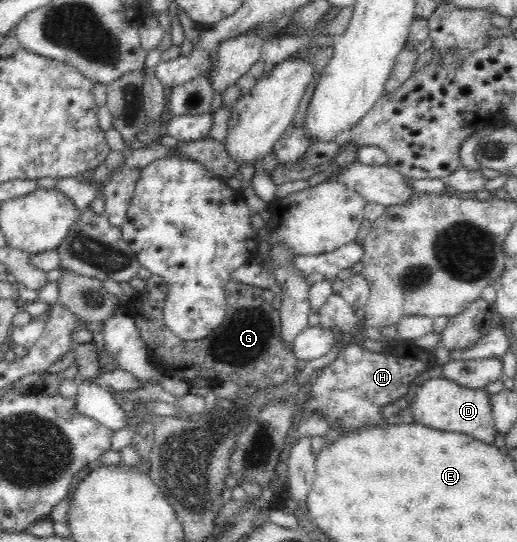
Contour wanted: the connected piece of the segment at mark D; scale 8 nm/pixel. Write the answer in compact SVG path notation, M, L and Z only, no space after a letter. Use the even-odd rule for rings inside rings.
M441 375L430 377L417 387L414 400L407 405L407 408L416 423L432 429L466 434L484 443L492 444L500 442L500 437L494 428L490 396L485 388L462 387L459 383L454 383Z

